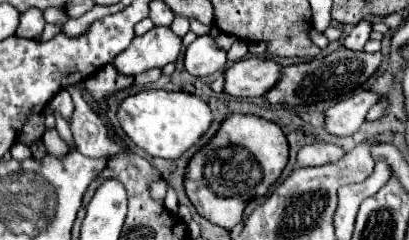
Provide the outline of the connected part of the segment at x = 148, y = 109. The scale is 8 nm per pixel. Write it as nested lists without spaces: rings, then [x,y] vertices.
[[[139,90],[137,94],[127,96],[119,108],[117,118],[123,132],[149,156],[159,158],[179,158],[189,146],[193,146],[201,134],[209,128],[213,116],[209,106],[191,94],[169,92],[169,90]]]

